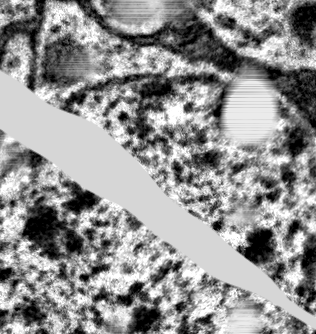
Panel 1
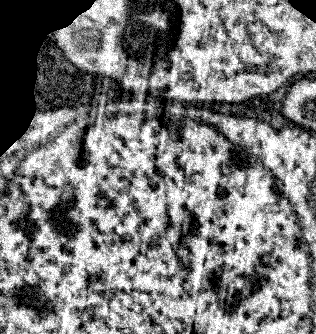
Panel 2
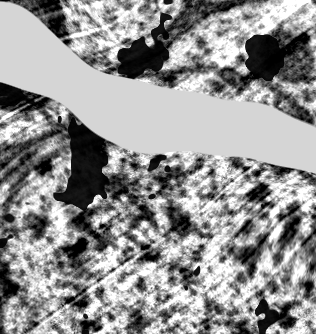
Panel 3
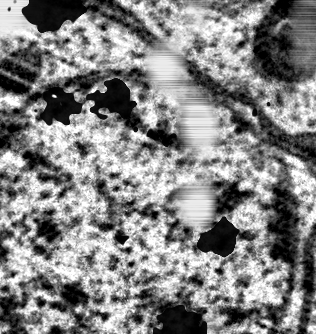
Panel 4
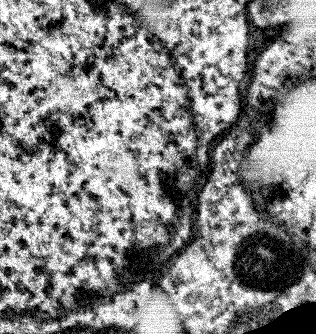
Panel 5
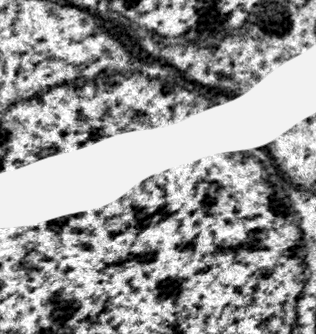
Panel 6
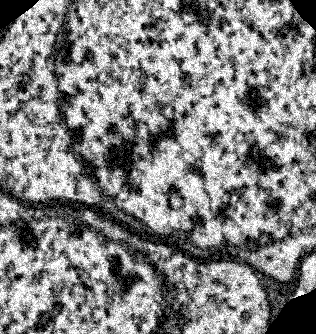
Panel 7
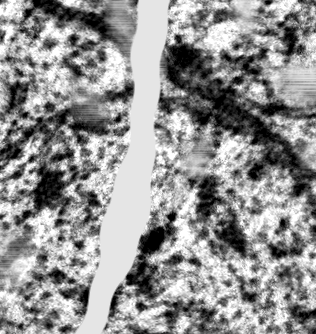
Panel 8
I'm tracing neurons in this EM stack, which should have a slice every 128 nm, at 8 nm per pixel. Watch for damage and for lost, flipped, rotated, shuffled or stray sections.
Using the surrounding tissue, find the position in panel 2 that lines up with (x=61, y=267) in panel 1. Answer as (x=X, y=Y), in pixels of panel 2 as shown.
(x=207, y=314)

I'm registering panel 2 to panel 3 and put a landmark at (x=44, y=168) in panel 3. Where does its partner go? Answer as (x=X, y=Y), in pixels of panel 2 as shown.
(x=110, y=120)

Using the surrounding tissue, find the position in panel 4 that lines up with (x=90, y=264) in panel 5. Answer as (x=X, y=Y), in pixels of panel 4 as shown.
(x=252, y=211)

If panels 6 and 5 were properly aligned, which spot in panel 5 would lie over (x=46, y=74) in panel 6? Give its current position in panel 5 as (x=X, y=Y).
(x=175, y=46)

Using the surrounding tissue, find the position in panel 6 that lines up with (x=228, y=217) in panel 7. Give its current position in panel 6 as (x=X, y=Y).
(x=243, y=199)

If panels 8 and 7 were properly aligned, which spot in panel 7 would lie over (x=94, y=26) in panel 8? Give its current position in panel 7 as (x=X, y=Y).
(x=22, y=189)

